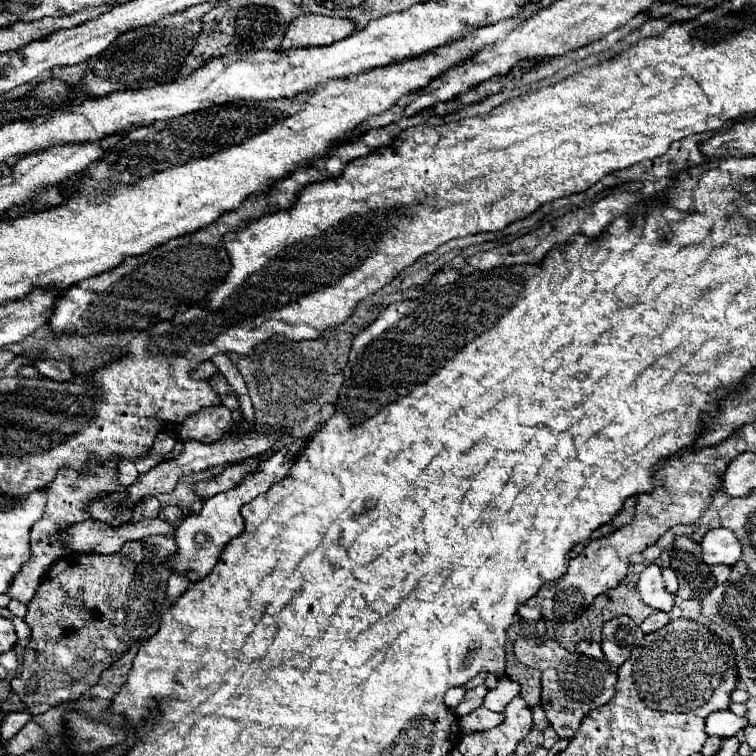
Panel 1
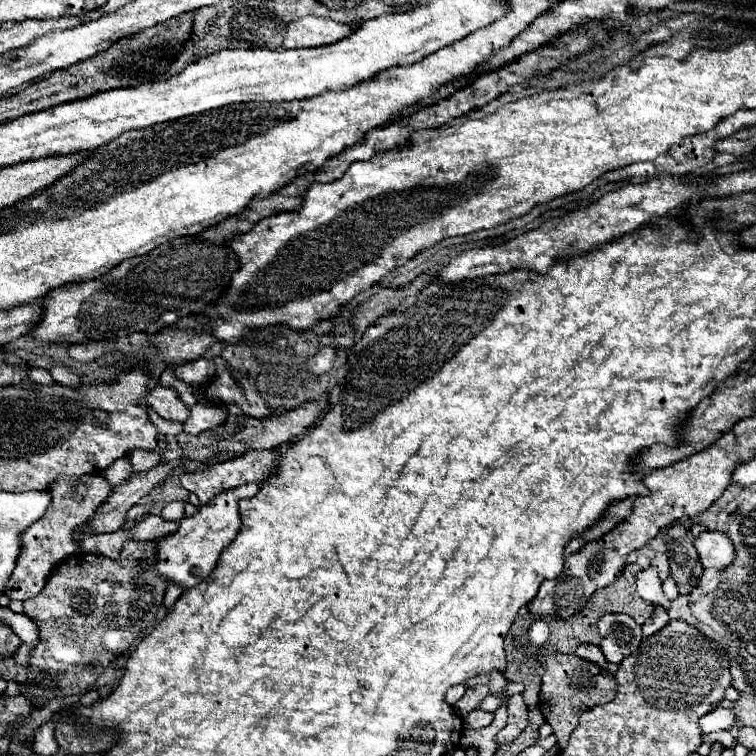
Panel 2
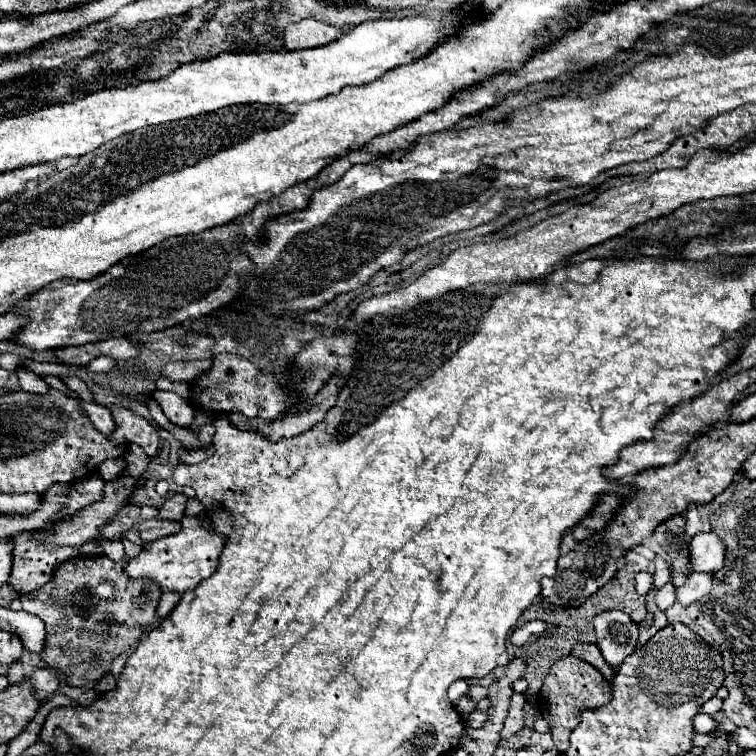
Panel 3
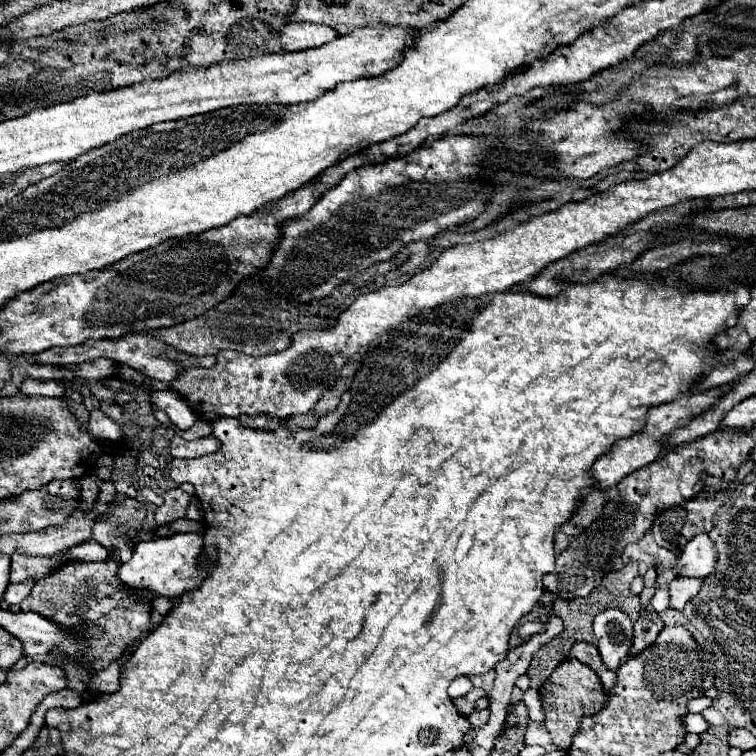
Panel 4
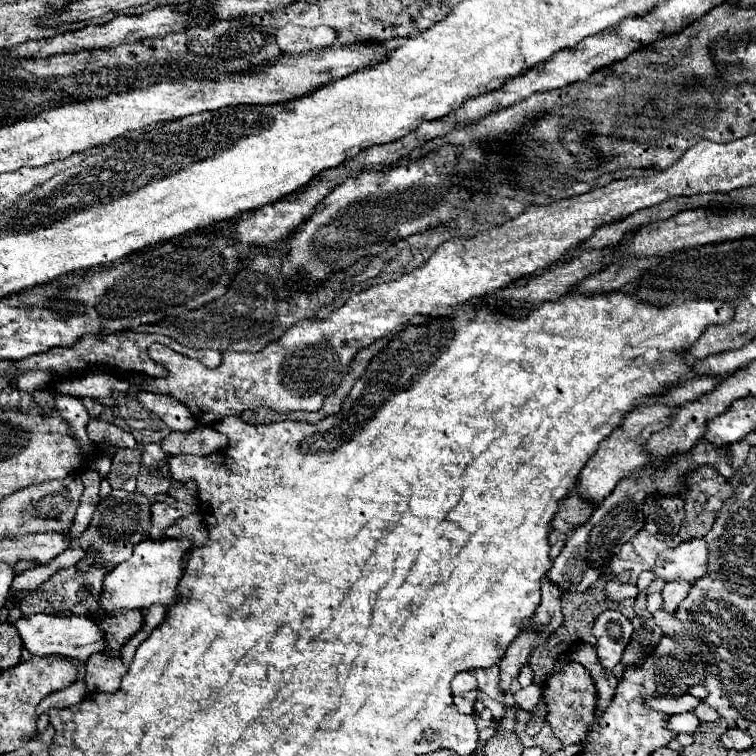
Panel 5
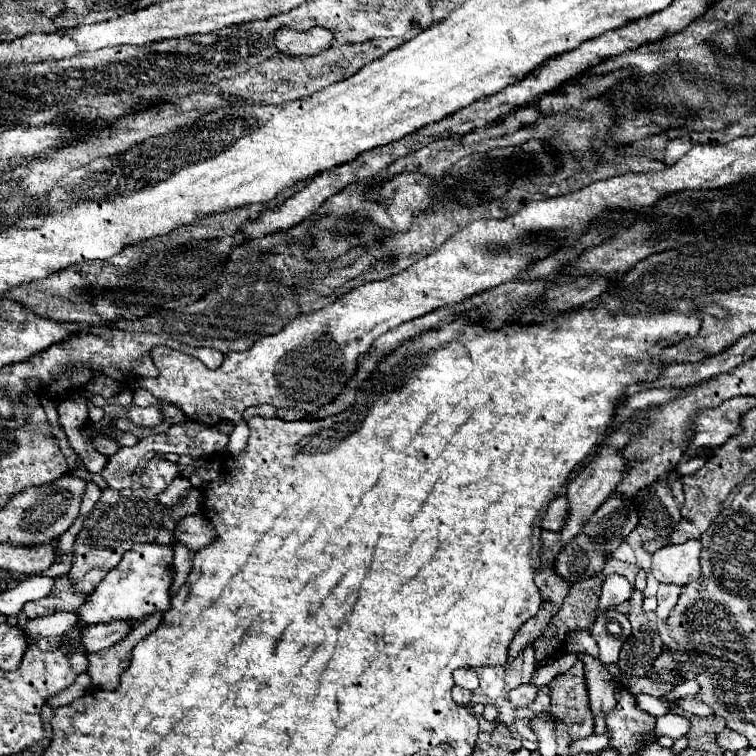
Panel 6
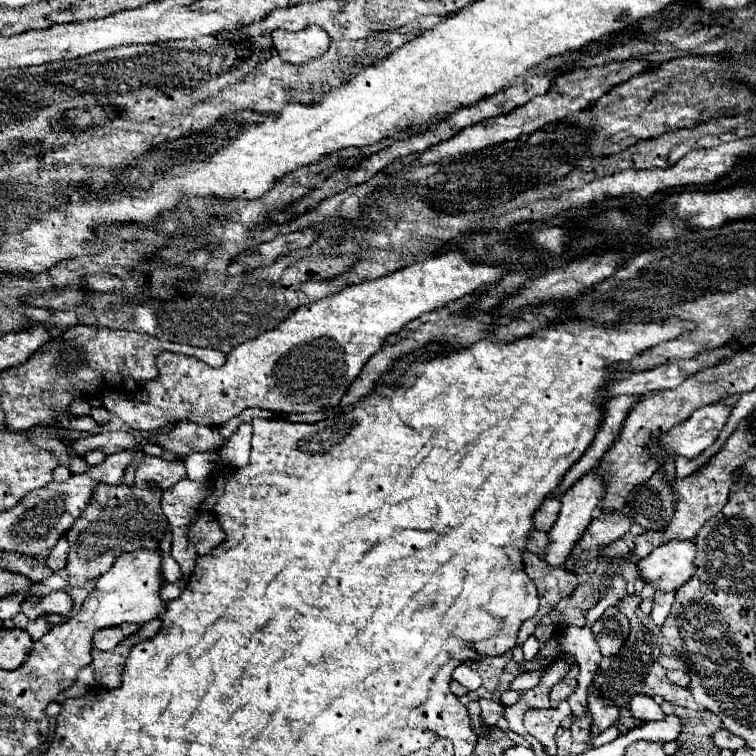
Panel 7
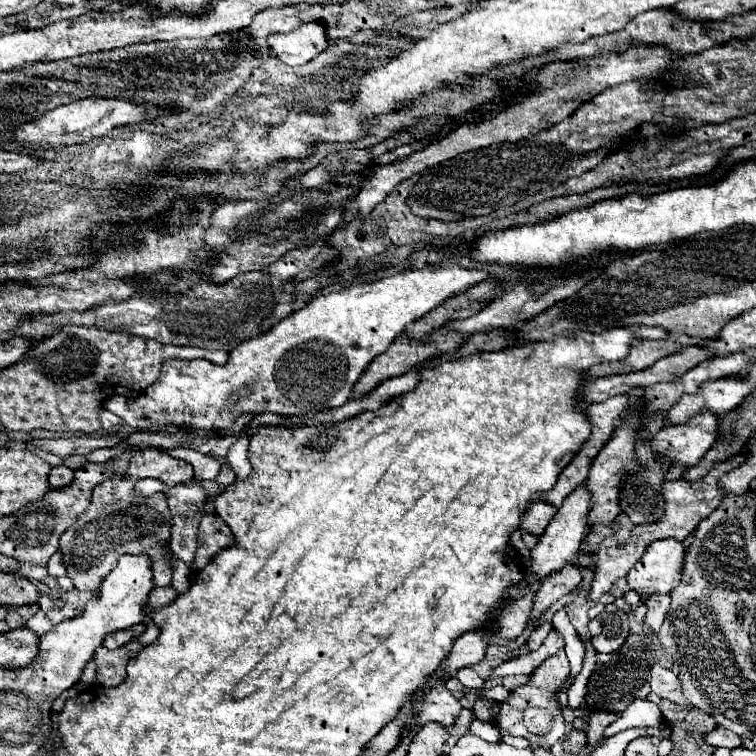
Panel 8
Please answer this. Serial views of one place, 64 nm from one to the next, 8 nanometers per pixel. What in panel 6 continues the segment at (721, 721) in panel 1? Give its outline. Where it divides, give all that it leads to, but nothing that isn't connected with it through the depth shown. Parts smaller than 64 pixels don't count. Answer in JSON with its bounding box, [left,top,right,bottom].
[656,714,690,738]

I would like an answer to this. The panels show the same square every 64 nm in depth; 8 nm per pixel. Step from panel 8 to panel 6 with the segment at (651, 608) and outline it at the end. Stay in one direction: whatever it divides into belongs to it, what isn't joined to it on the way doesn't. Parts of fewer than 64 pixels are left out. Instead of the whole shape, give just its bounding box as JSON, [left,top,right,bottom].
[656,584,682,620]

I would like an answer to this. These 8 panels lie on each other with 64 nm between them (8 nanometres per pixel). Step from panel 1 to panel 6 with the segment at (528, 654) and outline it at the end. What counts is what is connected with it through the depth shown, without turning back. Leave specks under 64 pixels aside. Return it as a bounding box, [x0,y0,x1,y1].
[550,660,594,740]

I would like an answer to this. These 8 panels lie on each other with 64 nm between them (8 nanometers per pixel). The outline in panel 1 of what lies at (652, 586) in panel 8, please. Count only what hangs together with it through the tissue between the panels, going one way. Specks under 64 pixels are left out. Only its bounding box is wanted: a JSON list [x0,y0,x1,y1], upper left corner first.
[702,528,742,566]

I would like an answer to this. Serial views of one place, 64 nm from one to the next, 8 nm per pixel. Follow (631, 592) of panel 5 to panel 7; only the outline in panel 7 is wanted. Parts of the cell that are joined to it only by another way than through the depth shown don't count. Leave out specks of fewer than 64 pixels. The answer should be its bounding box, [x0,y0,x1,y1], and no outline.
[586,574,626,626]

